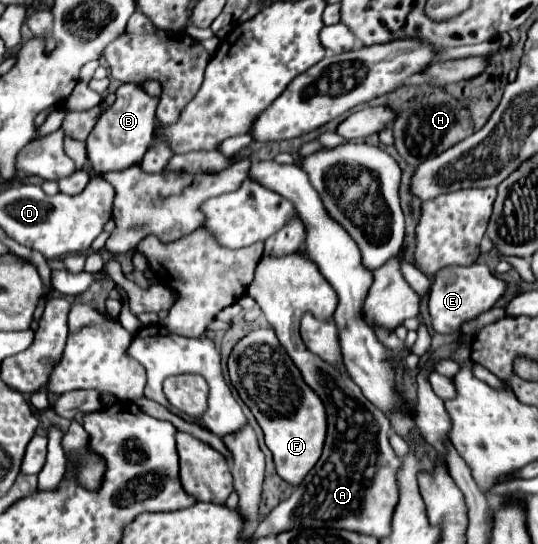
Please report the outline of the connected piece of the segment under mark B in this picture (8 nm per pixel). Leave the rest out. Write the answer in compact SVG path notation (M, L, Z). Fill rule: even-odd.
M124 83L116 91L116 103L102 113L96 127L92 129L92 133L86 139L88 159L92 161L94 171L98 171L98 173L118 171L118 169L138 165L142 161L144 153L148 151L148 147L152 145L152 139L154 139L156 107L158 107L158 97L148 95L136 83Z

